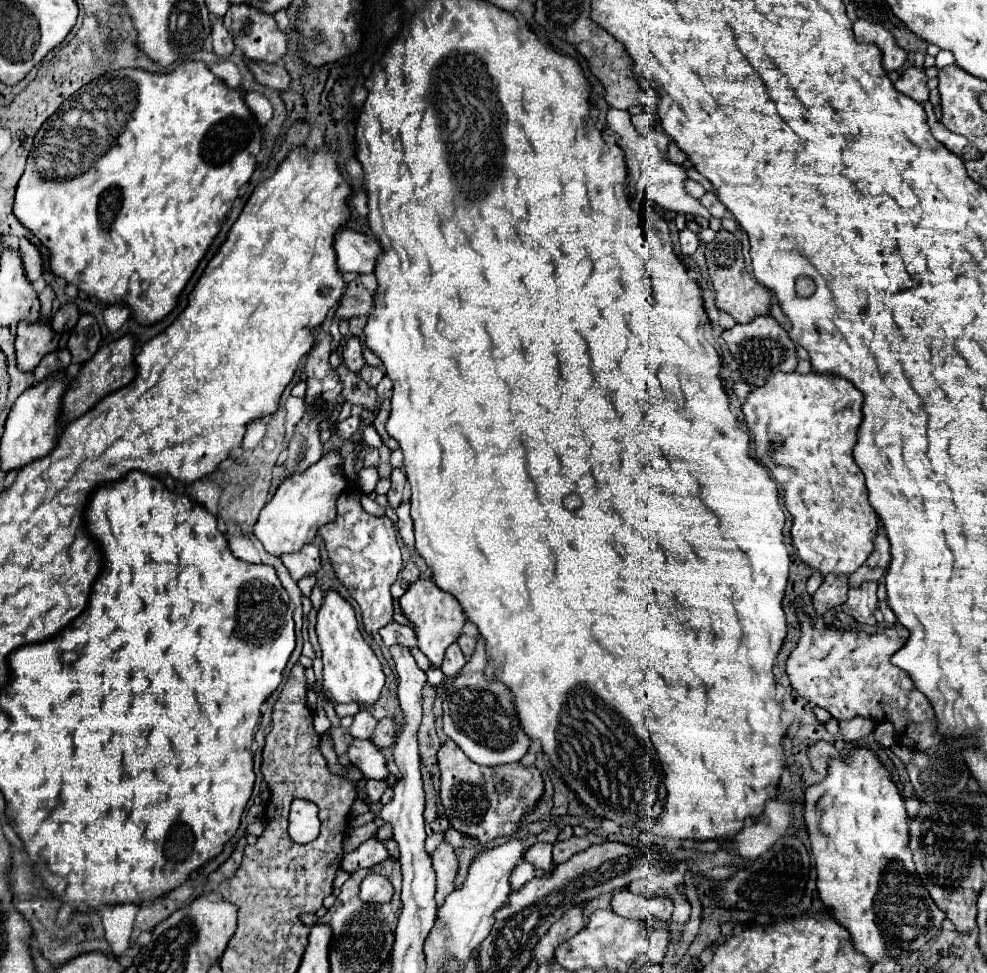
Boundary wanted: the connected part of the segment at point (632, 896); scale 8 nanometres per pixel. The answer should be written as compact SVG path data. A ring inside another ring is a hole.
M623 889L623 891L613 893L611 909L623 917L653 921L653 919L671 919L675 905L669 895L645 897L645 895L637 895L629 889Z

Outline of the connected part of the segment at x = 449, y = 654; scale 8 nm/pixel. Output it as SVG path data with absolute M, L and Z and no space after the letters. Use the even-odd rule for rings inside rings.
M453 643L453 645L449 645L447 647L447 651L445 651L445 659L443 659L443 665L441 665L441 669L443 669L443 673L447 675L447 677L453 677L453 675L457 675L463 667L465 667L465 655L461 653L461 647L457 645L457 643Z

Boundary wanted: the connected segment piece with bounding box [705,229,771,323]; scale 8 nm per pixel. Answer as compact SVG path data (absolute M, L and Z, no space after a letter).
M725 229L717 231L715 241L711 241L705 249L705 259L709 267L709 277L715 287L715 303L717 309L729 313L737 323L749 323L757 315L767 315L769 313L769 301L771 293L767 287L757 283L745 269L743 263L743 253L741 253L741 243L737 237Z

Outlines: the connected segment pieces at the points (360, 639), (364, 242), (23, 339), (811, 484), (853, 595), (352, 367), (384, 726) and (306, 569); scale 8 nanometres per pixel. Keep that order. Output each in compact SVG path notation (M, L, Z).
M335 589L327 591L323 605L317 611L317 637L323 659L323 687L327 697L333 703L351 703L373 705L379 699L379 693L385 683L381 663L365 637L359 631L355 609L347 599L343 599Z
M345 227L335 233L333 247L337 253L337 269L341 273L371 273L375 269L375 259L381 253L377 241Z
M37 319L37 323L19 323L17 327L17 365L23 371L33 371L39 361L57 349L59 333L51 329L51 319Z
M797 371L775 375L765 385L753 389L741 407L745 423L753 433L755 457L785 491L785 507L793 517L791 537L795 553L821 575L855 573L873 551L873 539L879 529L879 517L867 501L865 477L853 459L853 447L863 419L861 407L863 395L853 383L843 377L815 371L807 375Z
M865 581L857 589L849 589L847 601L841 605L841 609L851 615L861 625L877 625L873 611L877 609L877 583Z
M351 337L351 339L345 343L341 357L343 357L343 363L345 363L345 367L347 367L349 371L359 373L359 371L363 369L365 359L363 359L363 349L361 349L361 343L359 343L357 337Z
M385 717L385 719L379 721L379 725L377 725L377 729L375 729L373 743L375 743L377 747L393 745L397 731L399 731L399 725L393 721L393 717Z
M307 543L301 551L289 553L281 557L283 565L289 569L291 577L299 581L303 575L315 573L321 569L321 555L319 555L319 545L317 543Z

